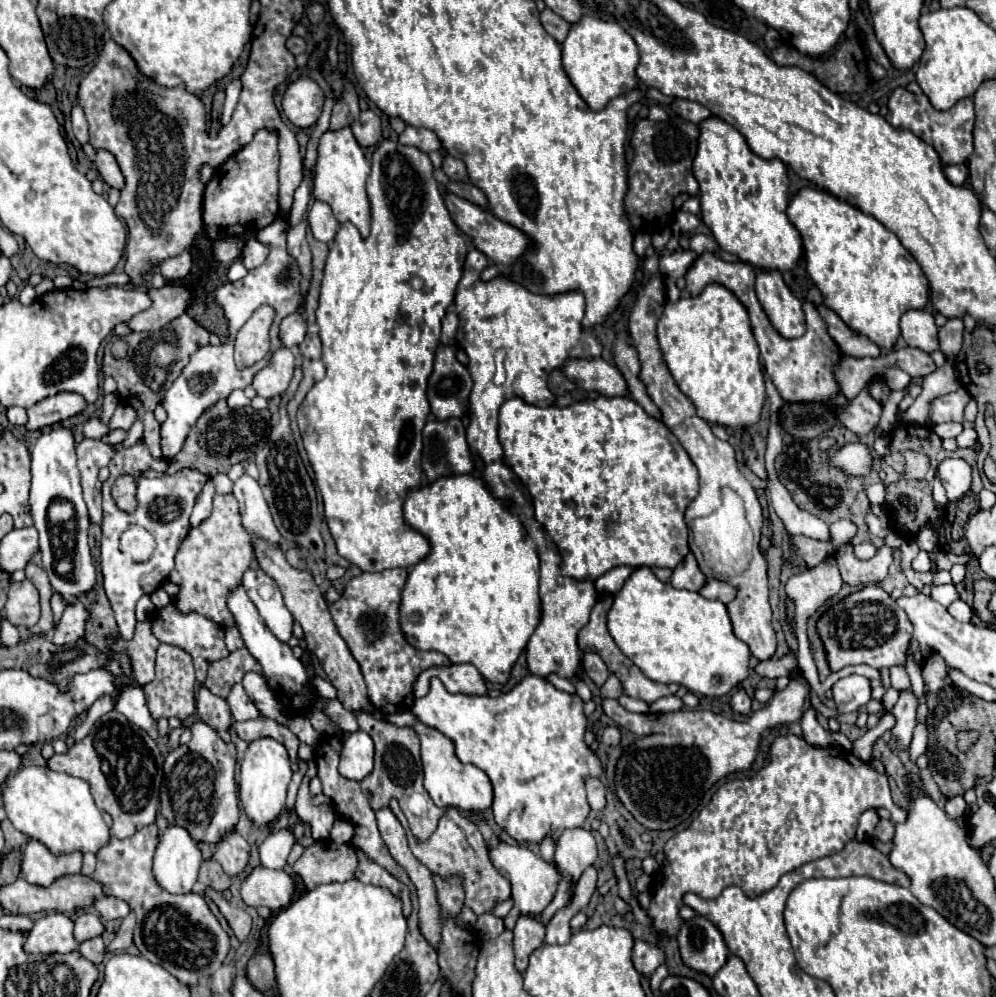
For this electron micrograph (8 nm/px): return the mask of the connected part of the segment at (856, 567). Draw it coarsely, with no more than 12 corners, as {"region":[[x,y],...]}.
{"region":[[891,532],[871,560],[855,558],[851,544],[837,554],[841,578],[849,586],[885,580],[891,550],[901,536]]}

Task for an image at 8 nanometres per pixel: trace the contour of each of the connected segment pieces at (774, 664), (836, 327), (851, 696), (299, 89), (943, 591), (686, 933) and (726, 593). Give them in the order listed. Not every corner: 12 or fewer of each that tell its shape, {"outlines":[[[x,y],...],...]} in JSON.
{"outlines":[[[769,658],[755,668],[767,676],[787,676],[789,660]],[[819,306],[831,338],[845,356],[877,358],[881,348]],[[865,676],[833,684],[839,714],[855,712],[871,700]],[[311,78],[283,94],[283,112],[297,128],[311,128],[325,94]],[[953,584],[933,586],[931,598],[951,606],[959,592]],[[705,916],[683,922],[683,962],[713,976],[729,956]],[[707,580],[699,590],[703,598],[727,604],[735,598],[735,588],[721,580]]]}

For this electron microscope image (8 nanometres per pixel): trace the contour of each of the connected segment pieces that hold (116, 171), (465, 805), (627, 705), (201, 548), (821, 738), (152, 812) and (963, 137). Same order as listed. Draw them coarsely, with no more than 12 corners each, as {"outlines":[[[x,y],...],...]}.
{"outlines":[[[97,150],[97,172],[111,188],[123,188],[125,180],[115,156]],[[411,712],[385,716],[421,740],[425,790],[437,806],[481,812],[491,780]],[[622,695],[619,702],[629,712],[647,712],[643,700]],[[235,496],[189,530],[169,580],[175,608],[231,628],[225,604],[251,566]],[[813,707],[801,720],[803,738],[813,746],[833,746]],[[117,710],[47,764],[91,784],[113,838],[155,822],[163,752]],[[895,88],[885,116],[931,144],[943,164],[973,154],[973,100],[933,110]]]}

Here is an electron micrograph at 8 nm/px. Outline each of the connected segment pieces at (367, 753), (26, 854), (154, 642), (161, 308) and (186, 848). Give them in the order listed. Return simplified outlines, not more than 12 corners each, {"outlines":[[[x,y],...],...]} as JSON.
{"outlines":[[[353,732],[341,750],[339,772],[361,782],[373,770],[373,740]],[[39,840],[23,848],[21,876],[47,888],[81,872],[79,852],[55,856]],[[137,622],[133,640],[119,640],[115,652],[127,652],[139,684],[153,680],[159,640],[151,622]],[[149,288],[153,306],[127,324],[133,332],[161,330],[185,312],[191,292]],[[167,826],[153,860],[167,892],[191,892],[201,850],[185,828]]]}

